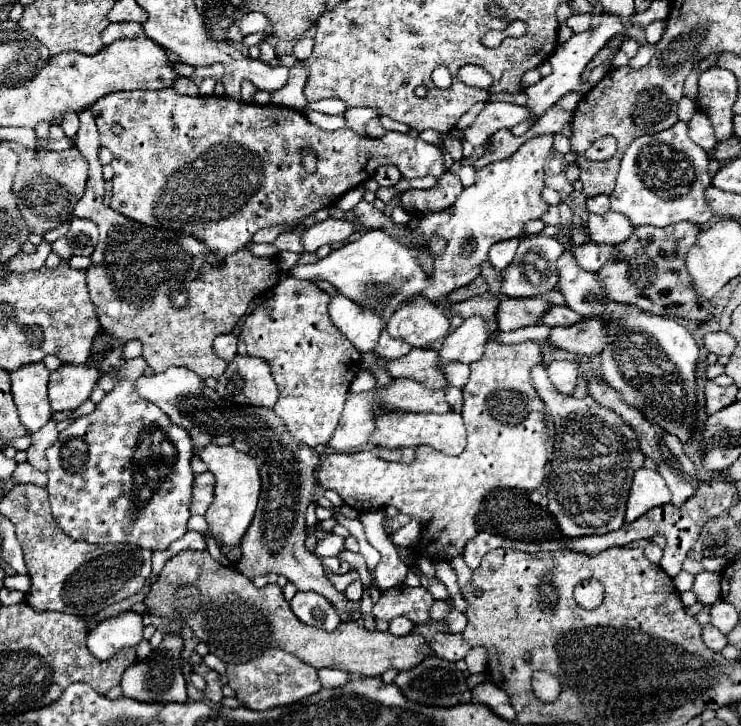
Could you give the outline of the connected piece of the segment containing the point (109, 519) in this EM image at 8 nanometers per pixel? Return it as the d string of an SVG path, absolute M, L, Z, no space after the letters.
M115 385L115 389L97 403L91 415L73 421L65 431L61 431L55 445L47 449L47 459L51 513L73 541L129 543L149 551L165 551L173 541L187 533L195 479L191 469L191 435L187 429L171 423L157 405L139 397L133 385Z

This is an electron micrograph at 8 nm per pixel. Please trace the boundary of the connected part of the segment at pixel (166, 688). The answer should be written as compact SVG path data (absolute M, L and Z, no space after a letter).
M165 637L161 649L153 651L149 659L141 663L133 663L127 673L123 673L121 679L121 689L123 697L145 701L145 703L185 703L187 701L187 689L185 689L185 679L181 673L181 647L183 639L181 637Z

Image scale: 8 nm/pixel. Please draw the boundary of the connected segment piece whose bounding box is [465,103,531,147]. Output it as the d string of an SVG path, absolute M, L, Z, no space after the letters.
M485 103L479 117L467 127L465 137L473 147L479 147L499 129L511 129L527 119L531 119L531 113L525 107L513 103Z

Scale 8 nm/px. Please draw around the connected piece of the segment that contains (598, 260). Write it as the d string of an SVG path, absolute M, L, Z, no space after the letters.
M593 241L575 247L573 255L577 259L577 263L587 269L587 271L599 271L601 265L605 265L605 261L609 259L611 251L615 249L615 245L597 245Z

